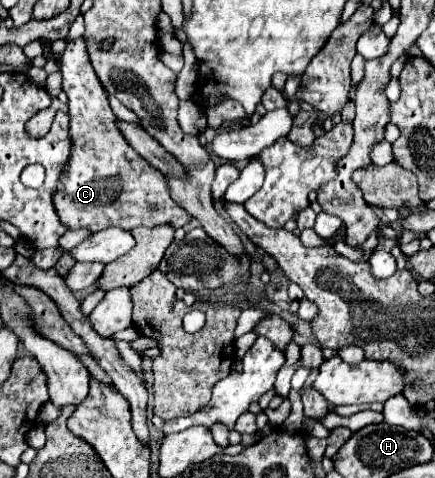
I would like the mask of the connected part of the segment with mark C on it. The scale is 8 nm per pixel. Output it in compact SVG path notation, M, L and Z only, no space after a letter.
M83 38L67 42L61 56L61 74L63 90L69 96L71 154L59 176L53 204L63 226L67 226L67 230L87 228L89 232L99 232L107 226L131 230L135 226L155 228L169 224L181 228L189 224L191 216L171 200L163 174L143 156L135 154L115 126L117 118L111 112L107 92L89 62Z

